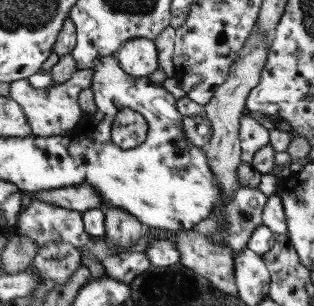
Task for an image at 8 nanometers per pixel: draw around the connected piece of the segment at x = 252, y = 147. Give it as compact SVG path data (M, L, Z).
M243 114L240 118L239 138L241 141L241 161L251 164L255 153L271 143L269 130L264 128L258 117Z

